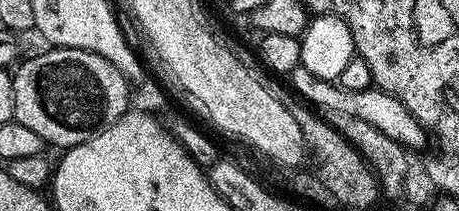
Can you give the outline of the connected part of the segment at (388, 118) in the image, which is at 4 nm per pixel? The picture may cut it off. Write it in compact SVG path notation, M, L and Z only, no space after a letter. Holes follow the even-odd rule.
M299 65L291 71L289 83L306 103L314 107L321 107L321 110L338 110L349 112L361 120L371 123L373 127L403 147L411 149L419 148L425 142L426 129L420 124L414 115L408 111L407 107L395 96L389 95L380 88L368 88L361 91L349 92L327 80L319 80L311 74L307 68ZM317 105L317 106L316 106Z

